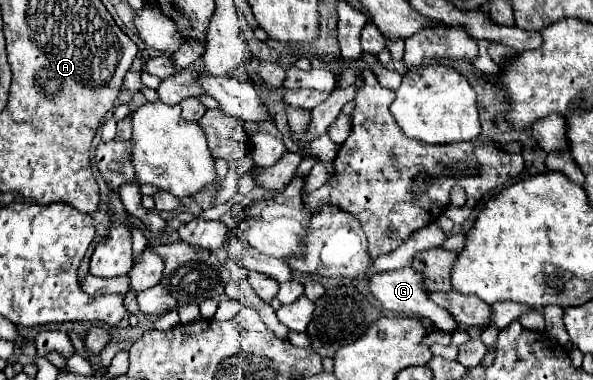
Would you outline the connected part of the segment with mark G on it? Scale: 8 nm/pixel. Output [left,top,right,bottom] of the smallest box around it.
[370,268,460,332]

